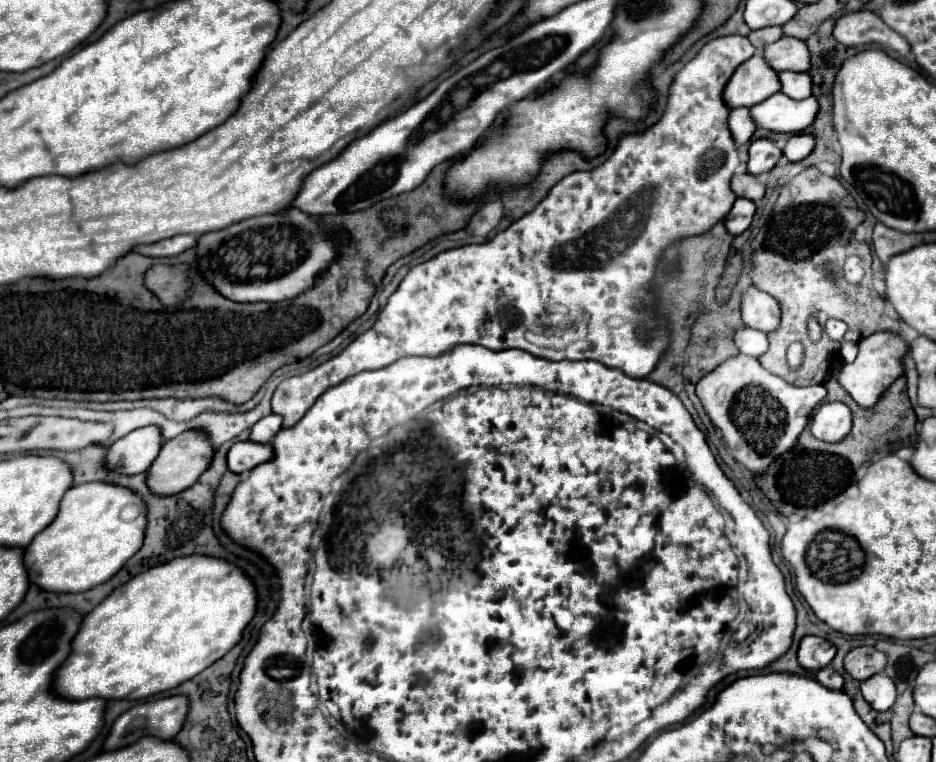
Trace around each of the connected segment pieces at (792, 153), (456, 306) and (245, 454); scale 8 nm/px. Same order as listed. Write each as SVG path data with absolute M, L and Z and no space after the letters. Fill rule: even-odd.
M804 133L802 135L792 135L790 141L784 147L784 155L790 161L802 161L812 153L814 143L816 143L814 135L804 135Z
M740 35L718 37L706 43L674 77L666 113L654 127L640 135L622 137L612 157L600 167L566 175L530 213L514 221L492 241L450 249L412 267L380 311L372 329L354 339L336 357L278 385L272 397L272 413L284 417L282 427L296 425L328 387L342 383L350 375L382 369L410 355L434 357L458 343L474 343L492 351L522 349L556 361L592 359L606 367L622 369L630 377L644 379L668 345L666 323L644 309L652 303L646 289L660 251L680 237L704 233L718 219L726 217L736 201L730 179L740 165L740 157L728 127L730 107L724 103L722 93L736 67L754 53L756 47L748 37ZM640 323L654 329L650 343L642 343L636 337ZM556 337L560 347L548 347L546 343Z
M238 441L228 451L228 469L234 473L252 471L256 465L266 463L274 457L274 451L268 443L254 441Z

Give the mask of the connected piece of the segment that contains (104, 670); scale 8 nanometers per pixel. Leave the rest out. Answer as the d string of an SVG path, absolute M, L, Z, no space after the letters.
M186 555L182 559L172 559L170 563L162 563L158 567L152 567L150 571L144 571L142 575L136 575L134 579L130 579L126 585L114 589L94 611L90 611L84 617L82 629L78 631L78 635L74 639L70 657L56 671L54 691L60 697L64 697L64 699L82 701L82 699L90 699L90 697L102 697L102 699L144 699L144 697L150 697L154 693L162 693L162 691L174 689L180 683L184 683L184 681L192 679L194 675L198 675L200 671L204 671L206 667L210 667L214 661L222 659L234 645L240 643L242 631L246 629L246 625L256 615L256 605L258 605L258 589L256 589L256 585L252 583L252 579L246 575L244 569L236 567L234 563L230 563L226 559L218 559L218 557L210 557L210 555Z

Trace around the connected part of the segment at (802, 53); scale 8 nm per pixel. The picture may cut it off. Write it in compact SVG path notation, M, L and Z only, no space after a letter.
M782 37L778 43L764 47L764 59L770 67L780 71L808 71L810 69L810 51L804 41L794 37Z

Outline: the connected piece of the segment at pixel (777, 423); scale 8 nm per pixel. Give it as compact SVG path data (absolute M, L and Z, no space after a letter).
M738 355L702 377L696 385L696 395L710 421L722 431L732 457L742 463L752 477L758 477L778 455L796 443L812 409L826 397L826 387L823 384L794 387L766 371L758 359Z

